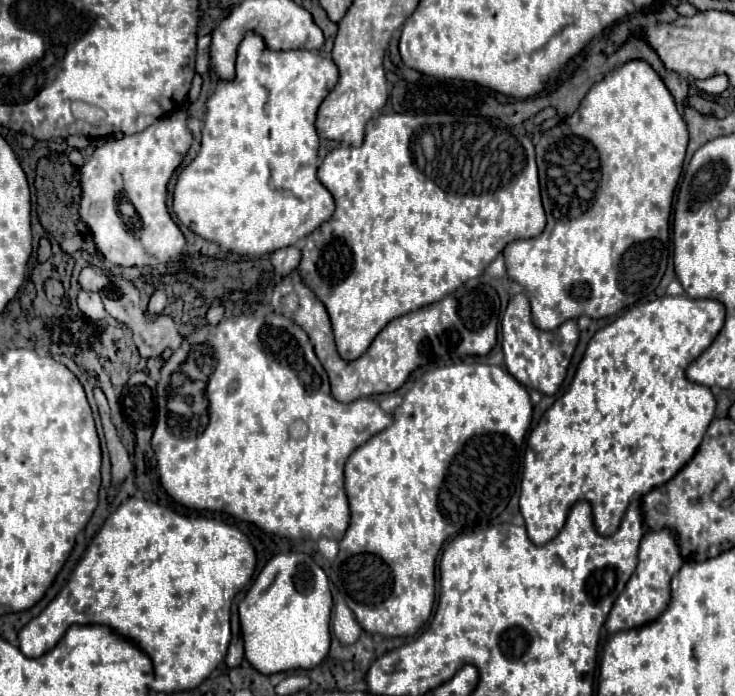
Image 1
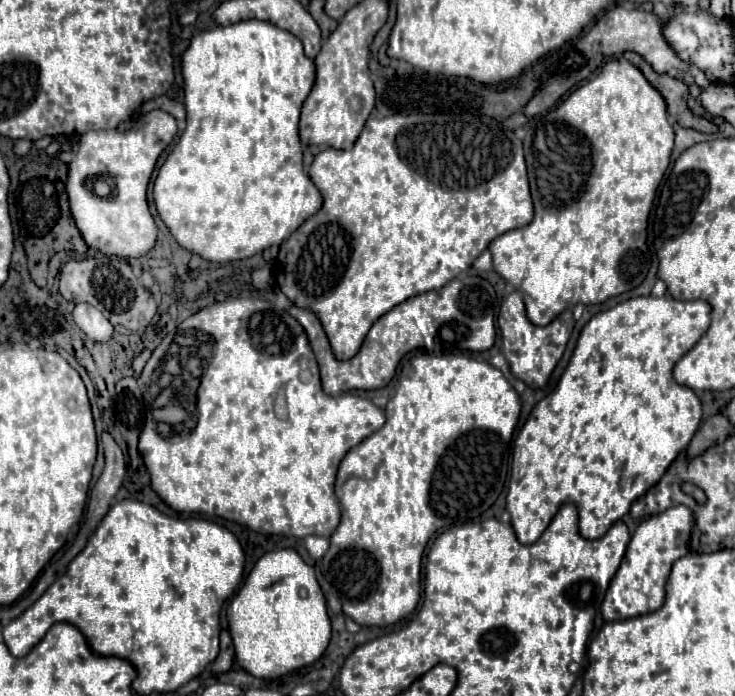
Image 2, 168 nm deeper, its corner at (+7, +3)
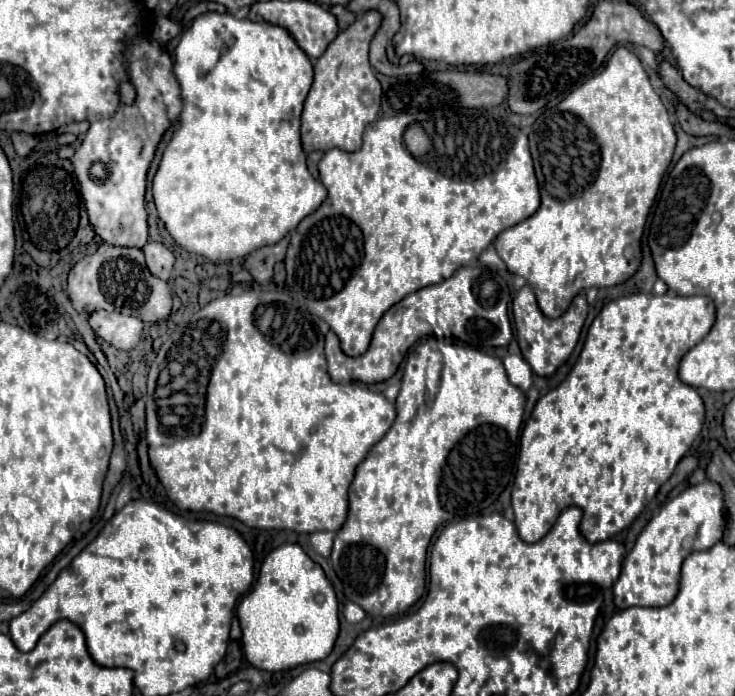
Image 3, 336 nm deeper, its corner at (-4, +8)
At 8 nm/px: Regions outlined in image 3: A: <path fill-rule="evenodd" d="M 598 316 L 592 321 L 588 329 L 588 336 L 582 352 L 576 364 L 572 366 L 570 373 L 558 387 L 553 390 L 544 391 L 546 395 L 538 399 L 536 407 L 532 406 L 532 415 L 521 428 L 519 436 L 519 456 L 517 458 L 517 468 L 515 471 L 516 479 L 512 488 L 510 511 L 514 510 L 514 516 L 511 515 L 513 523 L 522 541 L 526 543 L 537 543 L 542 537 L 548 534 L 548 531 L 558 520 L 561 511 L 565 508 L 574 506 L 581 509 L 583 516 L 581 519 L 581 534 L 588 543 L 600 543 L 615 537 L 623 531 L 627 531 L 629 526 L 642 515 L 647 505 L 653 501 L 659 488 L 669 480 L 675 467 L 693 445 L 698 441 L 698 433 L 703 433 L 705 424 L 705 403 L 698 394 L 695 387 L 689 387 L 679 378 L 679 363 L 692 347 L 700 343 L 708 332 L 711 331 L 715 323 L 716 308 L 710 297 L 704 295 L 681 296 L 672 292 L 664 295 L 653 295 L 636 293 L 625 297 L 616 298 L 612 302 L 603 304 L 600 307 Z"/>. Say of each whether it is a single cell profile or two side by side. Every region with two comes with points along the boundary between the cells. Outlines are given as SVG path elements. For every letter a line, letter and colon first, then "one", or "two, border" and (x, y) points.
A: one

